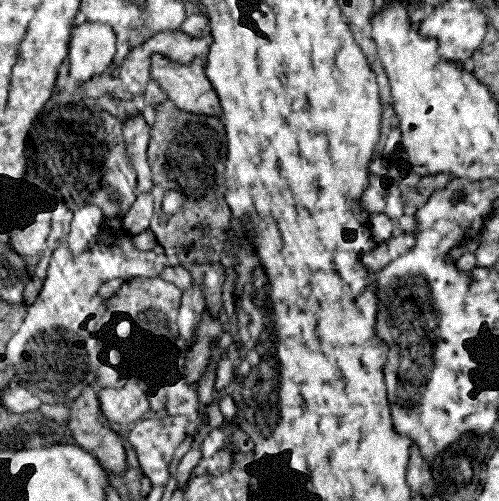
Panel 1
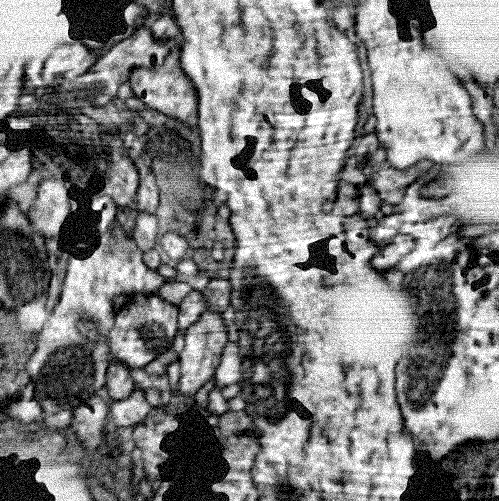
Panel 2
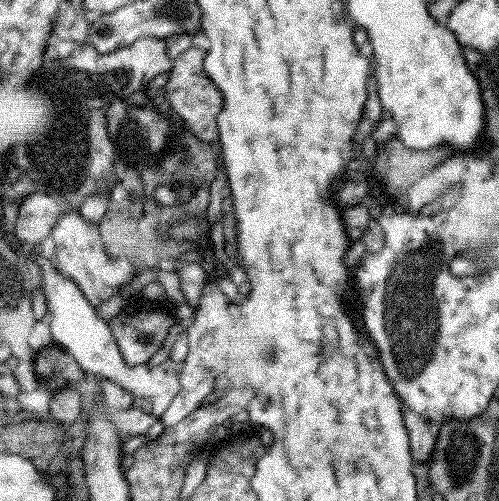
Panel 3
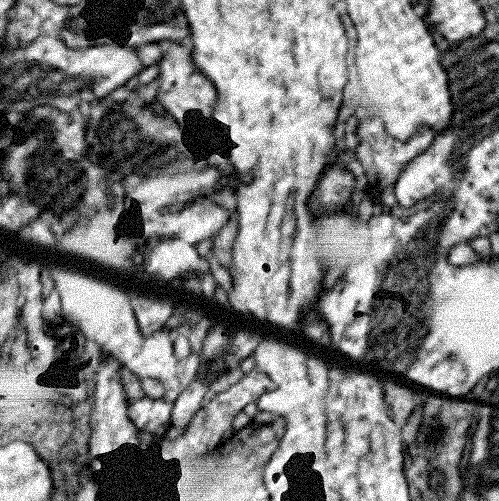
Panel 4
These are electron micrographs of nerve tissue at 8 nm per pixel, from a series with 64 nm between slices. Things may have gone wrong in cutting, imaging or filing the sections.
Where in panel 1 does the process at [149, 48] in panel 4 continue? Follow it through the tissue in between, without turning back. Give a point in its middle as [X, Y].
[195, 26]

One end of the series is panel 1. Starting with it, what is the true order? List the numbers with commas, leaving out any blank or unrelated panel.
1, 2, 3, 4

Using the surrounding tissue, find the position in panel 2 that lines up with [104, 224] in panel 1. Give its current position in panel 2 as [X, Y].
[116, 224]

